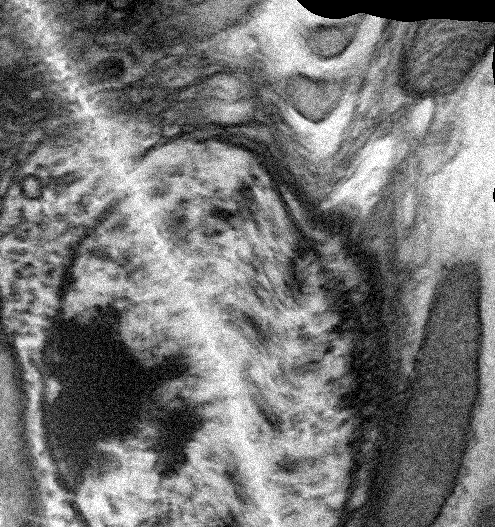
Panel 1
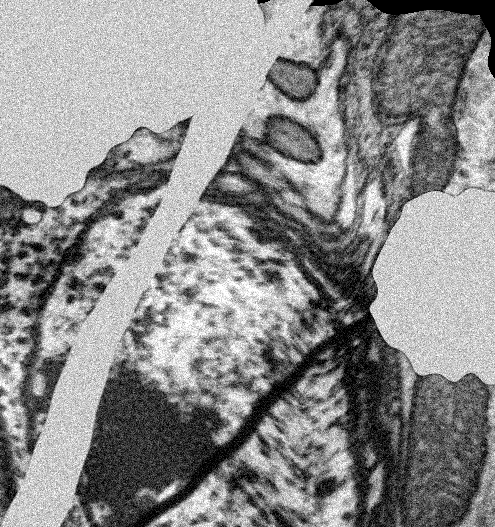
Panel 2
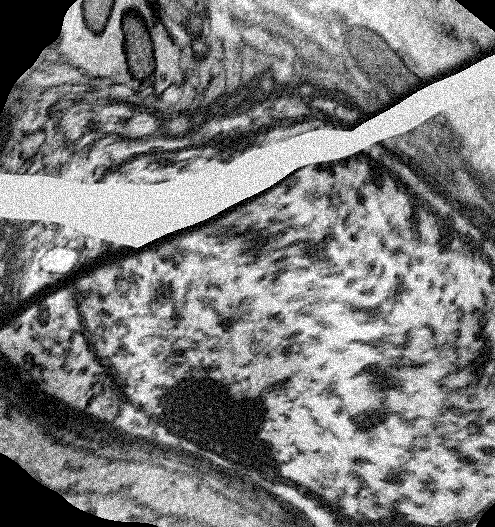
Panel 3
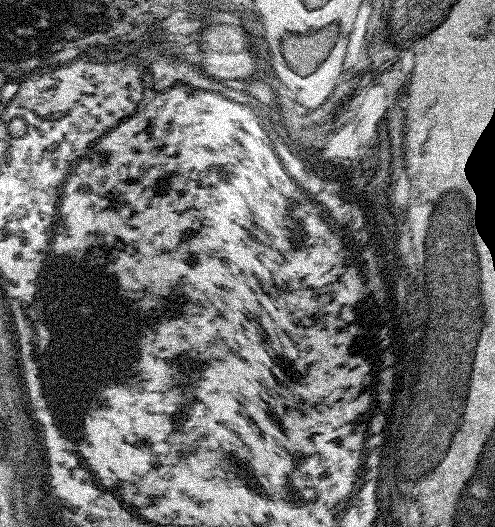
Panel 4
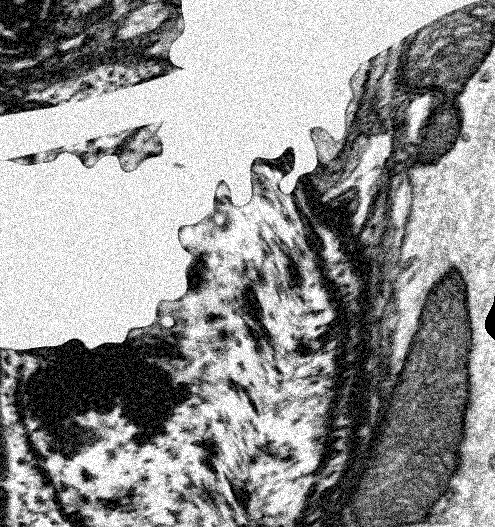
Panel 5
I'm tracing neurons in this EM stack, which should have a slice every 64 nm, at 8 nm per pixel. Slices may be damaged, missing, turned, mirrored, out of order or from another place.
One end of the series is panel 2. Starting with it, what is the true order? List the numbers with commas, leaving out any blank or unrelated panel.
2, 5, 1, 4, 3

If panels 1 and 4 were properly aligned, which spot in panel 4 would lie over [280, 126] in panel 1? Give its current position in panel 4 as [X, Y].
[269, 80]

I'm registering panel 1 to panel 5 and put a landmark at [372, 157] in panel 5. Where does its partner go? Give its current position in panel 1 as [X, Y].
[368, 164]

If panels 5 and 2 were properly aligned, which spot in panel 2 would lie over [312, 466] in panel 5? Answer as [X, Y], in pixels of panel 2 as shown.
[359, 490]

